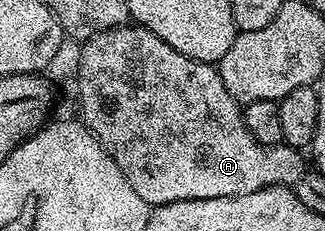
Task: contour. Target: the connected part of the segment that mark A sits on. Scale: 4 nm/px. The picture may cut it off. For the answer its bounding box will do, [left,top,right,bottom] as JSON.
[77,22,307,206]

